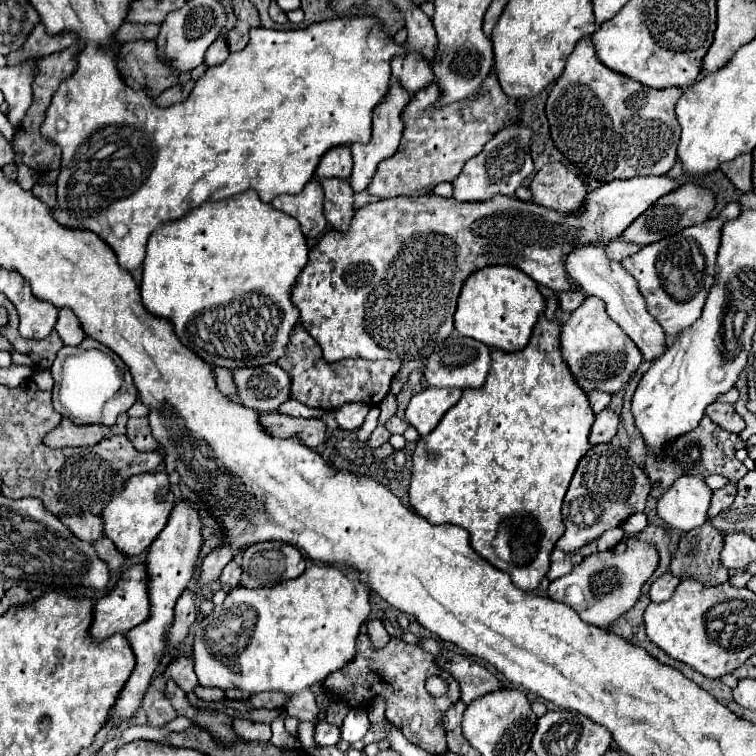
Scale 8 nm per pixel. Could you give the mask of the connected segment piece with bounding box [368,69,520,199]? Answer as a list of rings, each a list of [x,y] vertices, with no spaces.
[[[494,69],[484,79],[484,87],[480,89],[478,95],[472,95],[464,101],[458,101],[446,107],[434,105],[438,97],[440,97],[440,89],[438,85],[432,83],[422,91],[418,91],[406,105],[402,113],[402,119],[406,125],[402,143],[390,159],[378,165],[378,171],[372,183],[368,185],[368,191],[378,199],[390,199],[398,195],[420,197],[420,195],[428,195],[438,183],[454,181],[468,159],[478,155],[482,147],[500,129],[504,129],[506,125],[518,123],[518,117],[520,117],[518,101],[506,97]]]

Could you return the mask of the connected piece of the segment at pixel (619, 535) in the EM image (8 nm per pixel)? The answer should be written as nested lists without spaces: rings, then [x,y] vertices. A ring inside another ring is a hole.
[[[621,527],[606,531],[597,541],[597,549],[604,552],[613,549],[623,538],[624,532]]]

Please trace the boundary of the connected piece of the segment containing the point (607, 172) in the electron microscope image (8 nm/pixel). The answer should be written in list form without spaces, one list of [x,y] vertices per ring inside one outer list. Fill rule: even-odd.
[[[586,37],[576,45],[566,61],[564,73],[556,79],[546,99],[546,117],[550,121],[550,133],[556,147],[588,179],[608,183],[614,179],[628,179],[636,175],[664,175],[676,163],[680,125],[676,121],[674,105],[680,99],[680,93],[680,87],[652,89],[620,73],[614,73],[596,59],[590,37]]]

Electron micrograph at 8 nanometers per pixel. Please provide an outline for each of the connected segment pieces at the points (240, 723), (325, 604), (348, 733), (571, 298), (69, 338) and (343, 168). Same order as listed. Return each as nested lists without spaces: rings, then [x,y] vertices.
[[[234,719],[234,727],[246,741],[270,741],[270,725],[268,723],[252,723],[246,719]]]
[[[312,565],[298,579],[274,587],[232,589],[220,607],[214,607],[210,615],[198,619],[192,627],[192,655],[198,683],[222,691],[280,691],[286,695],[288,715],[294,715],[300,721],[314,721],[320,709],[316,707],[310,687],[354,659],[358,629],[370,615],[368,593],[370,589],[358,581],[356,573],[344,573],[330,565]]]
[[[350,709],[350,713],[346,715],[346,719],[340,727],[340,737],[352,745],[356,741],[362,741],[366,731],[368,731],[368,711],[366,709]]]
[[[574,283],[574,289],[562,291],[562,293],[558,295],[558,303],[560,303],[560,309],[562,309],[562,311],[574,311],[576,307],[582,305],[584,299],[586,299],[586,295],[582,293],[582,289],[580,289],[576,283]]]
[[[60,309],[58,311],[58,321],[56,321],[56,333],[62,339],[64,345],[78,345],[86,335],[80,327],[78,317],[72,313],[72,309]]]
[[[348,145],[330,149],[322,157],[322,161],[316,169],[316,175],[320,179],[324,179],[324,177],[344,177],[344,179],[348,179],[350,173],[352,173],[352,155],[350,155]]]

